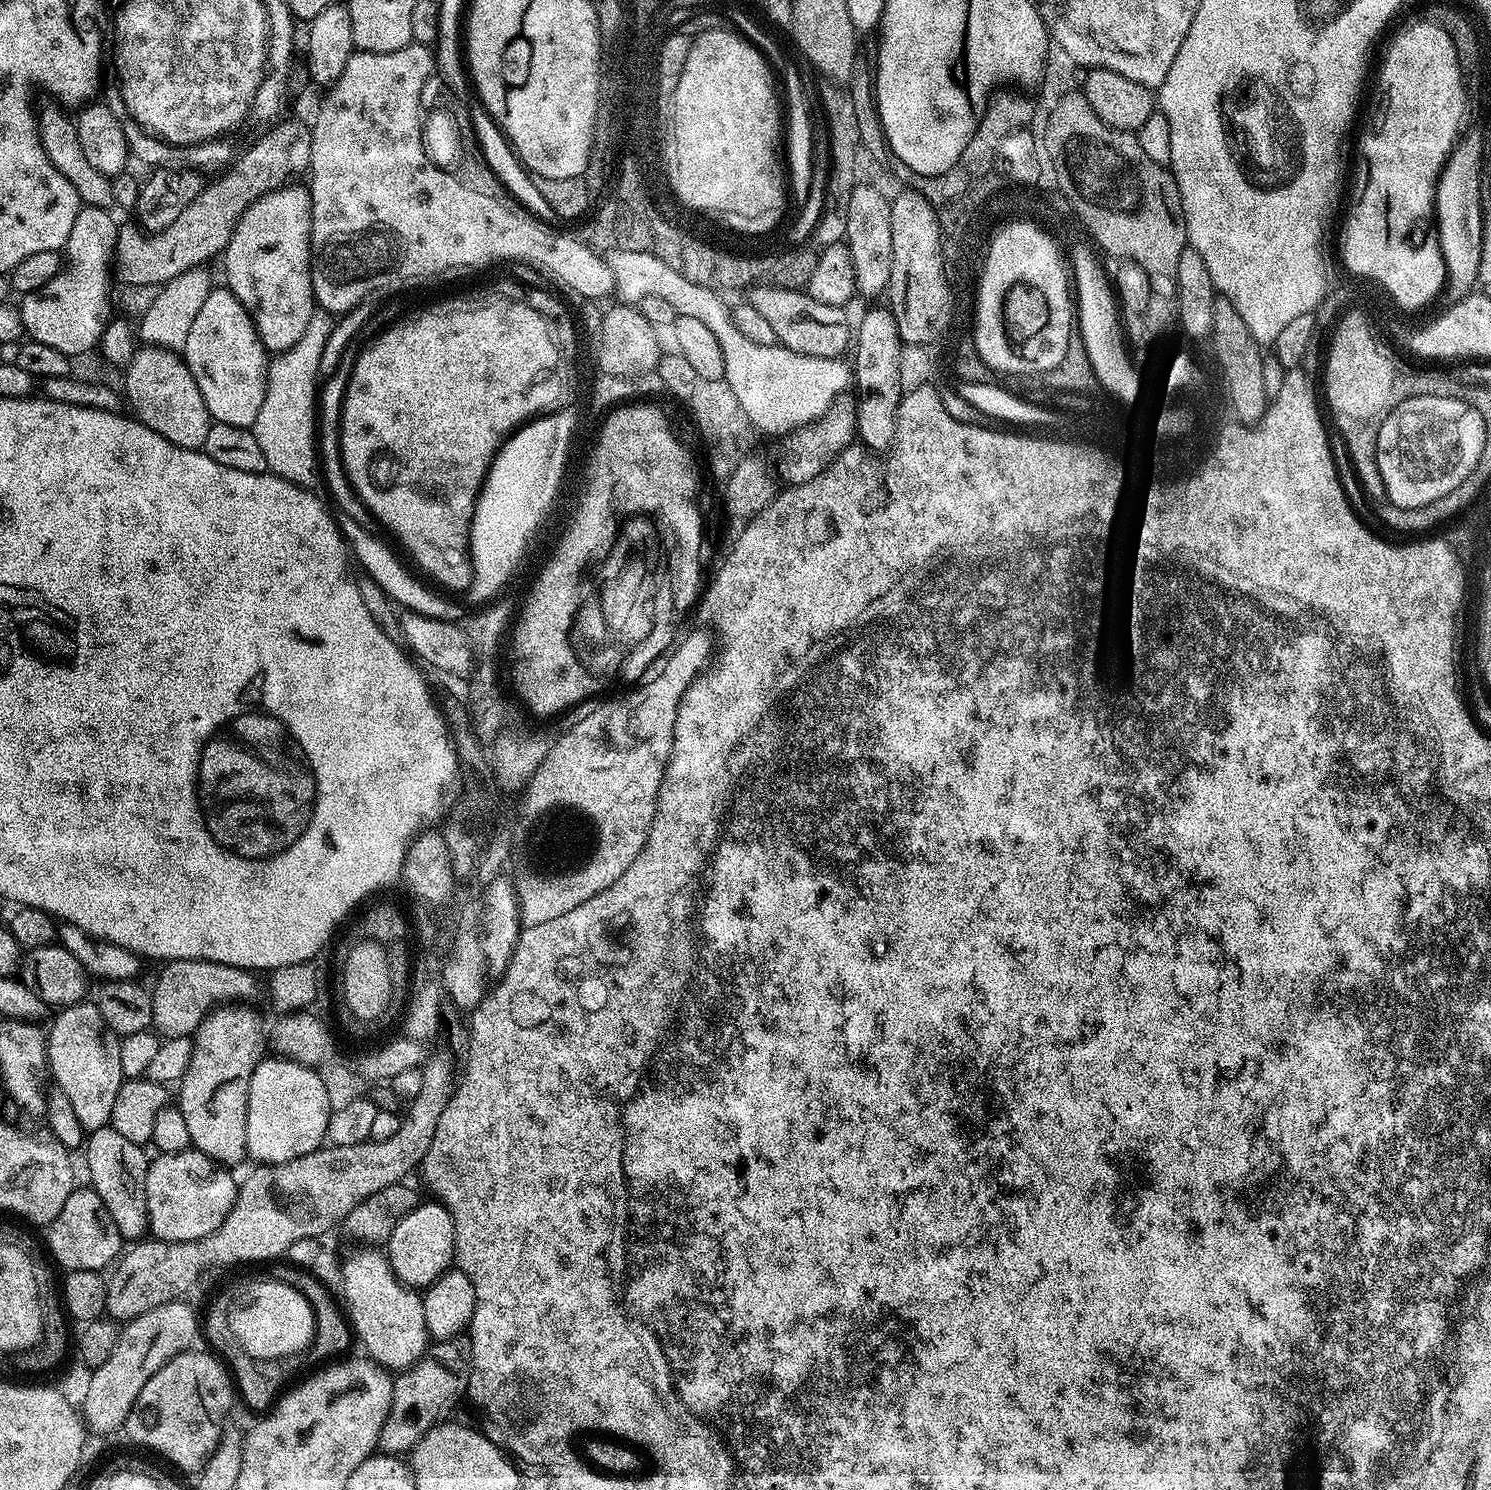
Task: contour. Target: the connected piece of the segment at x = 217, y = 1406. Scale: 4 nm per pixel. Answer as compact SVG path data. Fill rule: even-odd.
M211 1351L179 1352L146 1386L128 1415L126 1433L136 1444L153 1448L184 1472L199 1473L214 1454L224 1433L228 1411L234 1400L234 1381L225 1365Z

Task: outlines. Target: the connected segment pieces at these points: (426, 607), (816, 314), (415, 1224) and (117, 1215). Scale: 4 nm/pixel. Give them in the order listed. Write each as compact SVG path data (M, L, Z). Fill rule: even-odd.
M341 515L338 520L338 527L346 541L347 547L350 549L351 555L361 564L363 575L374 578L374 582L378 582L378 586L382 586L382 590L393 602L401 609L417 612L423 616L430 618L438 618L439 620L456 620L465 615L465 609L460 609L458 605L451 604L448 600L443 600L439 596L439 591L431 592L423 579L415 580L410 573L404 569L404 564L375 536L371 531L371 527L359 524L354 518Z
M761 286L756 290L750 296L750 303L758 310L758 314L766 317L770 326L774 326L774 334L783 347L798 354L827 360L843 357L847 348L849 351L854 340L854 328L853 325L848 325L847 311L844 308L818 302L804 290L788 291L784 288Z
M439 1202L432 1204L417 1203L414 1210L410 1210L394 1226L394 1234L386 1242L386 1255L394 1274L400 1281L417 1290L423 1290L438 1279L443 1272L449 1271L454 1260L454 1222L444 1205Z
M110 1126L99 1128L86 1140L88 1152L88 1176L90 1186L106 1202L106 1210L110 1210L110 1218L114 1218L114 1226L118 1226L121 1237L128 1242L136 1242L149 1231L148 1211L146 1210L146 1174L150 1156L144 1153L141 1145L130 1142L130 1138L122 1138L118 1130Z

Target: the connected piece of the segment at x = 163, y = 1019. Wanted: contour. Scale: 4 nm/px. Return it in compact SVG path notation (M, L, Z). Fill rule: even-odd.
M170 960L163 965L152 993L152 1028L161 1037L191 1037L196 1027L217 1006L229 1002L252 1002L256 996L256 980L251 971L215 964L209 960Z

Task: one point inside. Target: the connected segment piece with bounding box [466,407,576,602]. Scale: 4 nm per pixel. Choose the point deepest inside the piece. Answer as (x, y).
(520, 482)

